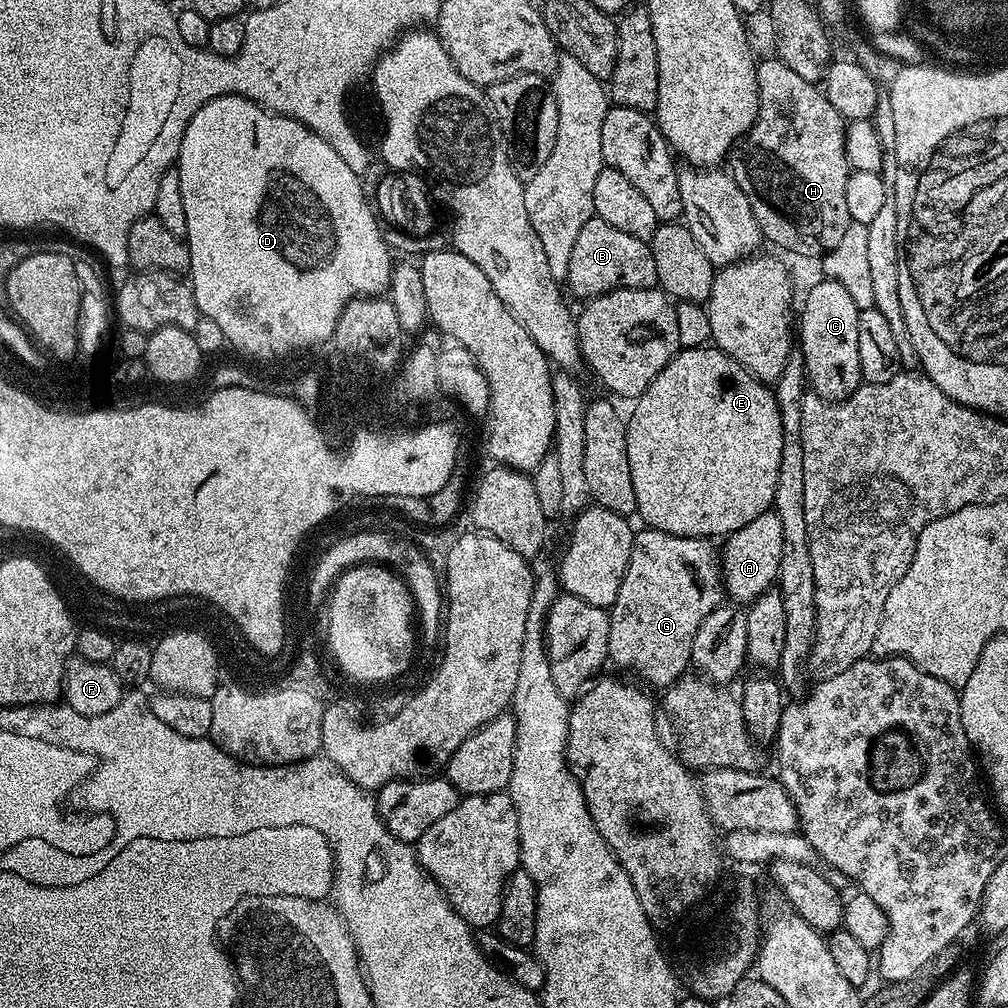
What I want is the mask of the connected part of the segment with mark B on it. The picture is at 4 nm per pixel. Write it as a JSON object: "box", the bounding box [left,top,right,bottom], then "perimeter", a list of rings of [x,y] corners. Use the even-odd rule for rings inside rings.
{"box":[567,215,656,298],"perimeter":[[[592,215],[578,233],[574,251],[570,254],[567,291],[572,291],[576,296],[591,298],[613,292],[616,288],[655,287],[656,267],[649,241],[634,238],[634,234],[617,230],[615,226],[610,226],[610,222],[602,222],[602,218]]]}

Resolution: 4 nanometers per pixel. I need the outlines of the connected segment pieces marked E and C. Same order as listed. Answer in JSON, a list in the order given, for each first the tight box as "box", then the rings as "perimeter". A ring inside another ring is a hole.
[{"box":[626,346,782,538],"perimeter":[[[715,346],[702,348],[681,348],[676,357],[650,382],[641,396],[631,405],[632,413],[626,416],[626,454],[630,458],[630,479],[634,482],[636,499],[635,515],[644,519],[643,523],[654,530],[679,536],[702,536],[705,538],[727,538],[742,530],[746,522],[754,522],[758,514],[769,511],[774,502],[774,486],[778,486],[779,467],[782,466],[782,414],[778,410],[776,393],[769,385],[763,384],[754,374],[746,371],[737,360],[730,358],[722,349]]]},{"box":[798,278,862,400],"perimeter":[[[827,278],[820,281],[804,296],[804,305],[798,308],[798,352],[804,358],[804,370],[808,373],[811,391],[823,400],[845,400],[862,383],[858,362],[858,314],[861,308],[854,306],[854,298],[842,287],[842,282]]]}]

